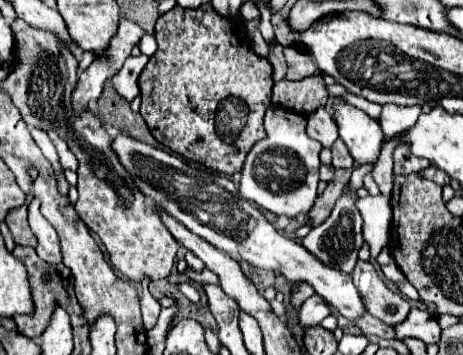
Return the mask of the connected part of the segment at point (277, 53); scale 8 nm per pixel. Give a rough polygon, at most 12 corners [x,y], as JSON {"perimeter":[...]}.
{"perimeter":[[281,44],[271,46],[269,62],[273,80],[279,82],[287,74],[287,62]]}

